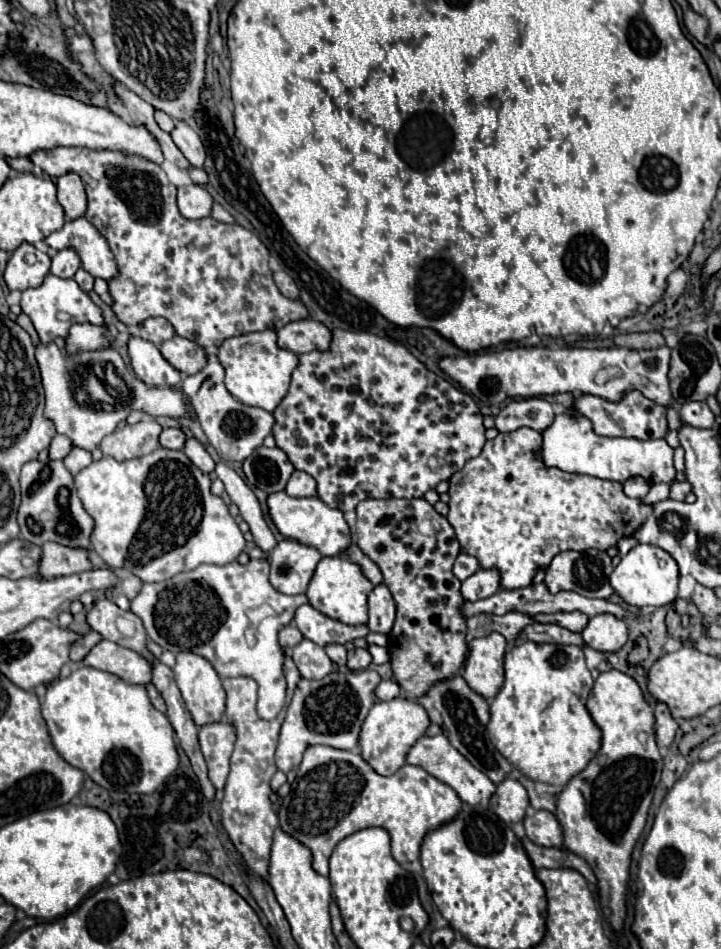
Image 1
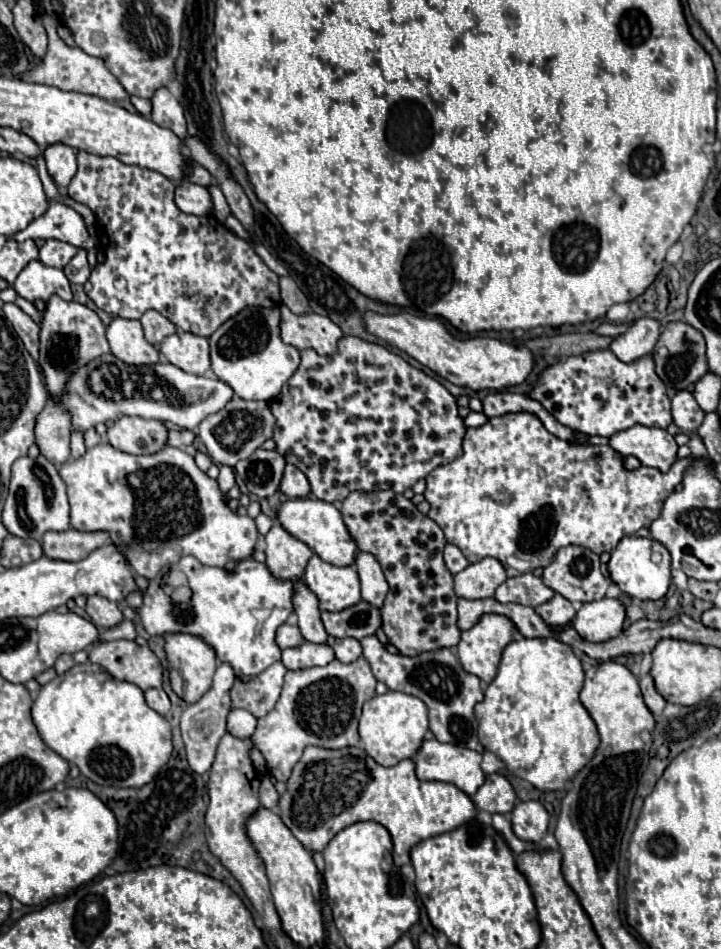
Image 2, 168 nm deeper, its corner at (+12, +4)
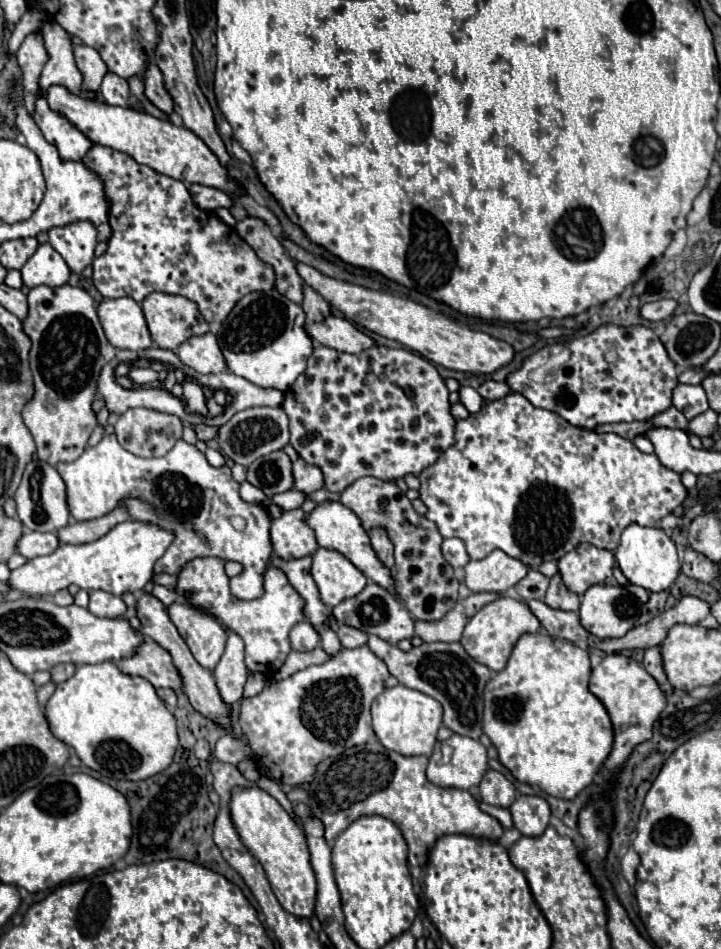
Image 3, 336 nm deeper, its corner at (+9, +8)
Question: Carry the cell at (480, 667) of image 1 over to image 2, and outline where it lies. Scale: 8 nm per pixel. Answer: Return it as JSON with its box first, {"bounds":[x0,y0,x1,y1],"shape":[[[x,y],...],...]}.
{"bounds":[456,614,516,684],"shape":[[[484,614],[476,626],[462,632],[456,646],[462,668],[468,674],[478,676],[484,684],[490,684],[496,676],[500,654],[514,632],[516,628],[506,616]]]}

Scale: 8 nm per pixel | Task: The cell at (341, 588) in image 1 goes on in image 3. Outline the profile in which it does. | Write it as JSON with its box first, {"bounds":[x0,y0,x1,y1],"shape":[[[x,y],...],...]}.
{"bounds":[311,548,367,606],"shape":[[[317,548],[313,554],[311,574],[321,600],[327,606],[337,606],[339,602],[357,596],[367,584],[367,578],[359,568],[355,568],[341,552],[327,548]]]}

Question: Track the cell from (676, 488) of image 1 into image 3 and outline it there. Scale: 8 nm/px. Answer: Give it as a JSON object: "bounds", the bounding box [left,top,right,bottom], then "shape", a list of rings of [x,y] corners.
{"bounds":[419,392,687,566],"shape":[[[511,392],[509,396],[503,396],[501,400],[489,400],[481,406],[479,412],[469,414],[463,420],[455,420],[455,444],[451,448],[447,448],[435,464],[431,464],[429,468],[425,468],[419,476],[421,480],[421,488],[419,488],[419,498],[423,500],[423,504],[427,506],[427,518],[431,522],[435,522],[439,534],[443,538],[459,538],[463,540],[467,554],[471,556],[471,560],[483,560],[489,552],[493,552],[495,548],[503,550],[505,554],[525,562],[527,566],[539,566],[547,560],[559,560],[565,556],[565,552],[571,552],[573,548],[577,548],[577,544],[589,542],[597,548],[605,548],[605,550],[615,550],[619,546],[619,538],[621,532],[637,522],[641,526],[657,526],[659,520],[667,514],[671,514],[677,506],[681,506],[681,502],[687,496],[685,486],[679,480],[679,474],[665,468],[655,454],[643,454],[635,448],[635,444],[631,440],[625,440],[613,432],[609,434],[599,434],[595,430],[585,430],[585,428],[577,428],[573,424],[569,424],[567,420],[563,420],[561,416],[557,416],[551,410],[543,410],[543,408],[535,408],[533,404],[529,404],[529,400],[525,400],[521,394]]]}

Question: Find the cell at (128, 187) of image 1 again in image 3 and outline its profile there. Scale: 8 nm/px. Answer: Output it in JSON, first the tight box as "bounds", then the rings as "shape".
{"bounds":[83,146,275,322],"shape":[[[93,146],[85,154],[83,164],[97,172],[105,182],[105,194],[111,202],[109,224],[113,234],[109,238],[107,250],[93,262],[93,284],[105,298],[131,296],[133,300],[141,302],[151,292],[181,294],[199,304],[199,312],[207,322],[221,322],[245,294],[255,290],[271,290],[275,286],[273,268],[265,264],[253,252],[253,248],[245,244],[245,240],[239,238],[235,228],[219,220],[217,214],[199,210],[181,180],[137,164],[129,154],[107,146]]]}

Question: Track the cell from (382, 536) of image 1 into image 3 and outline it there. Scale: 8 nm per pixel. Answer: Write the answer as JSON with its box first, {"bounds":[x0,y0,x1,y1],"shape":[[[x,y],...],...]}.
{"bounds":[341,476,459,620],"shape":[[[363,476],[341,492],[341,504],[359,516],[365,530],[377,526],[387,528],[389,538],[395,544],[397,596],[417,620],[439,620],[453,608],[453,604],[457,604],[459,582],[453,568],[441,554],[443,538],[437,532],[437,526],[413,510],[409,498],[397,488],[395,482]]]}

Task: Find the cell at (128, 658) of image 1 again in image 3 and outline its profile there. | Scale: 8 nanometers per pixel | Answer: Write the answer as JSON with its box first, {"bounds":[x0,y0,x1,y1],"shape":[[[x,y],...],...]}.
{"bounds":[117,640,183,690],"shape":[[[145,640],[135,656],[123,658],[117,662],[121,672],[129,676],[141,676],[149,680],[155,688],[173,688],[183,690],[181,676],[165,648],[161,648],[155,640]]]}

